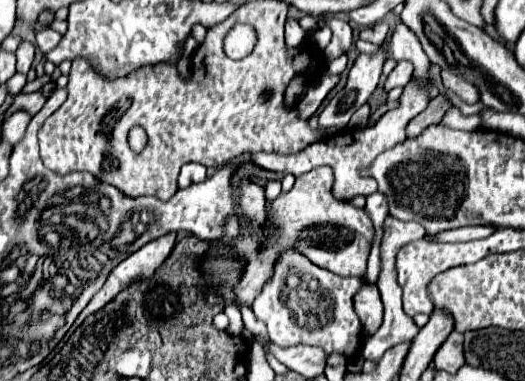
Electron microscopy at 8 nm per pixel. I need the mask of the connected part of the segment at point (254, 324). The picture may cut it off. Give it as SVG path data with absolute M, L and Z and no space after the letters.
M238 304L242 314L244 327L252 334L261 336L264 340L269 340L267 328L264 322L258 320L250 307Z

